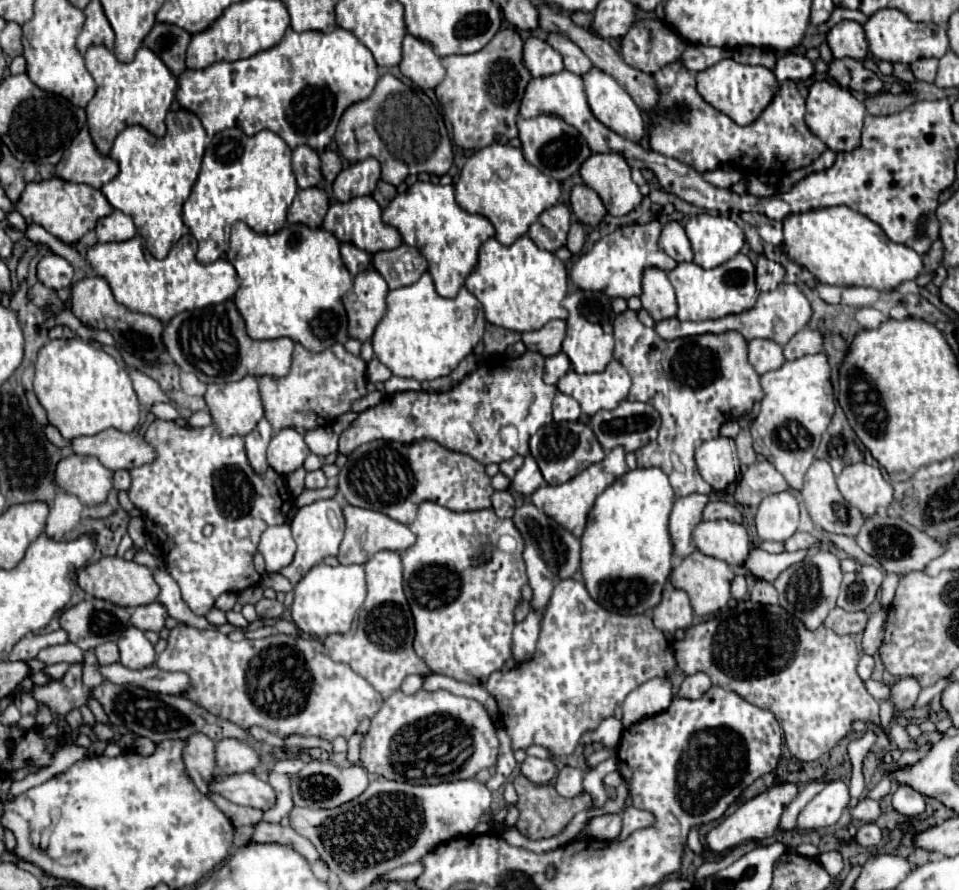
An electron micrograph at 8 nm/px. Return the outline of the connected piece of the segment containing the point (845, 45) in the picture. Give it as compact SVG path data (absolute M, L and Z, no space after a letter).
M843 20L835 24L827 34L827 44L835 58L863 60L869 52L869 44L867 44L863 26L851 20Z

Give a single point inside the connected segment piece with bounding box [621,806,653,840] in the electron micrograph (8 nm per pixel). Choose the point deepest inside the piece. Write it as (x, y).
(633, 818)

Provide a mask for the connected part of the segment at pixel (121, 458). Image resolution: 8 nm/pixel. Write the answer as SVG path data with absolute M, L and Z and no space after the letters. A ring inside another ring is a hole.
M109 428L93 436L79 436L71 440L69 452L95 456L105 468L131 470L155 460L155 450L143 438L131 438L125 432Z

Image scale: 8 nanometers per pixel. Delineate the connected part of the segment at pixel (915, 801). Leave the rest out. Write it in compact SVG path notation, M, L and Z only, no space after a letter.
M901 784L893 794L893 808L903 816L919 816L925 812L925 794L913 790L907 784Z

